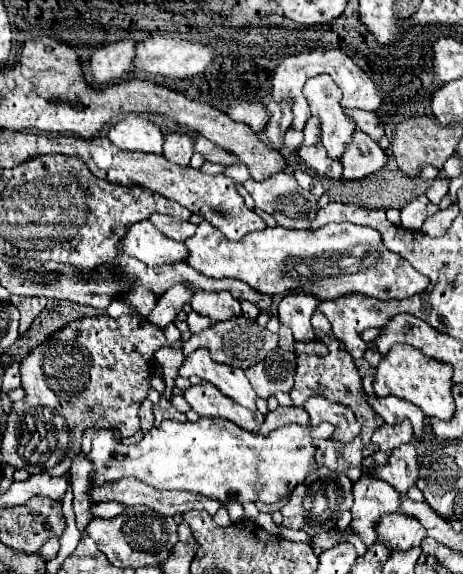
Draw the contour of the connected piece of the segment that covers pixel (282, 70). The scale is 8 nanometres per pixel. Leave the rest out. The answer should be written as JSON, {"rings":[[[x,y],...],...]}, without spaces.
{"rings":[[[331,49],[331,51],[309,51],[309,53],[299,53],[299,55],[289,55],[281,61],[281,65],[277,67],[275,71],[275,77],[273,77],[273,99],[275,101],[281,101],[285,97],[291,97],[293,99],[293,129],[301,131],[305,121],[311,117],[309,113],[309,105],[301,93],[305,81],[313,75],[319,75],[319,73],[327,73],[329,77],[333,77],[333,81],[341,87],[343,91],[343,99],[341,99],[341,105],[345,109],[351,109],[351,107],[357,107],[357,109],[365,109],[365,111],[375,111],[381,107],[383,103],[383,97],[377,89],[377,85],[373,83],[373,79],[367,75],[367,71],[363,71],[361,67],[357,67],[353,63],[351,57],[343,55],[339,49]]]}

